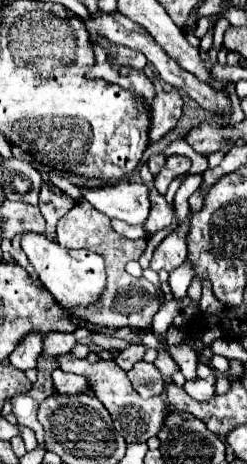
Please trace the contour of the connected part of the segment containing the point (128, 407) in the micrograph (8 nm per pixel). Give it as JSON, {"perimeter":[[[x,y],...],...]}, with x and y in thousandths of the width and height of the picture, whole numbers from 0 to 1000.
{"perimeter":[[[287,761],[239,765],[239,791],[271,804],[312,804],[336,808],[352,817],[352,830],[368,834],[368,843],[385,847],[385,856],[425,873],[425,881],[449,890],[457,903],[457,920],[506,942],[514,955],[587,955],[603,942],[628,942],[644,933],[644,925],[660,920],[668,894],[684,886],[684,877],[668,877],[668,864],[652,856],[603,856],[579,860],[522,825],[506,800],[490,791],[474,791],[466,778],[433,778],[433,774],[401,774],[385,782],[352,778],[352,774],[312,774]]]}

